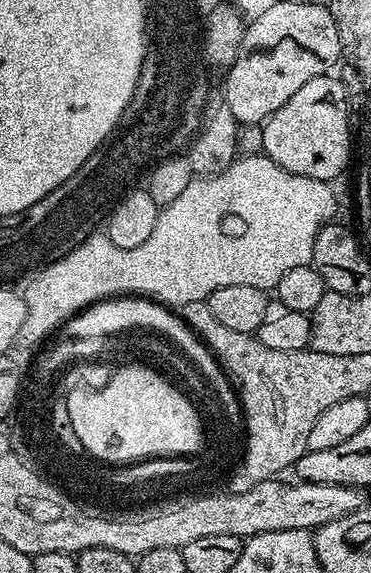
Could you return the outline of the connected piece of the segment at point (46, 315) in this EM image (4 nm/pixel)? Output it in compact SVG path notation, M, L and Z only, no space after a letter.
M261 153L257 155L244 155L235 158L233 163L228 165L228 169L224 169L219 175L209 177L195 177L184 193L180 197L176 197L170 204L161 208L158 220L156 221L156 229L152 229L152 237L148 237L148 241L144 241L144 245L136 245L136 249L120 249L116 245L112 245L112 241L106 238L105 234L94 233L89 238L83 240L78 247L72 248L64 256L60 256L53 263L48 263L37 272L39 274L27 285L24 290L24 298L26 301L26 316L24 317L24 325L20 329L18 339L26 343L38 343L41 339L46 339L54 330L56 332L63 326L67 319L77 314L81 309L92 306L94 303L100 302L102 299L119 296L143 296L152 300L157 300L161 304L169 305L174 309L181 309L188 301L206 301L209 300L211 293L216 289L220 289L224 285L252 285L263 289L277 288L278 279L284 277L284 273L288 269L296 269L297 267L309 267L312 263L312 245L316 241L316 233L320 233L320 229L325 223L331 222L335 218L334 210L338 207L338 199L334 196L334 191L329 182L325 179L313 179L312 177L300 177L288 173L288 169L284 169L280 165L276 165L276 161L272 161Z

